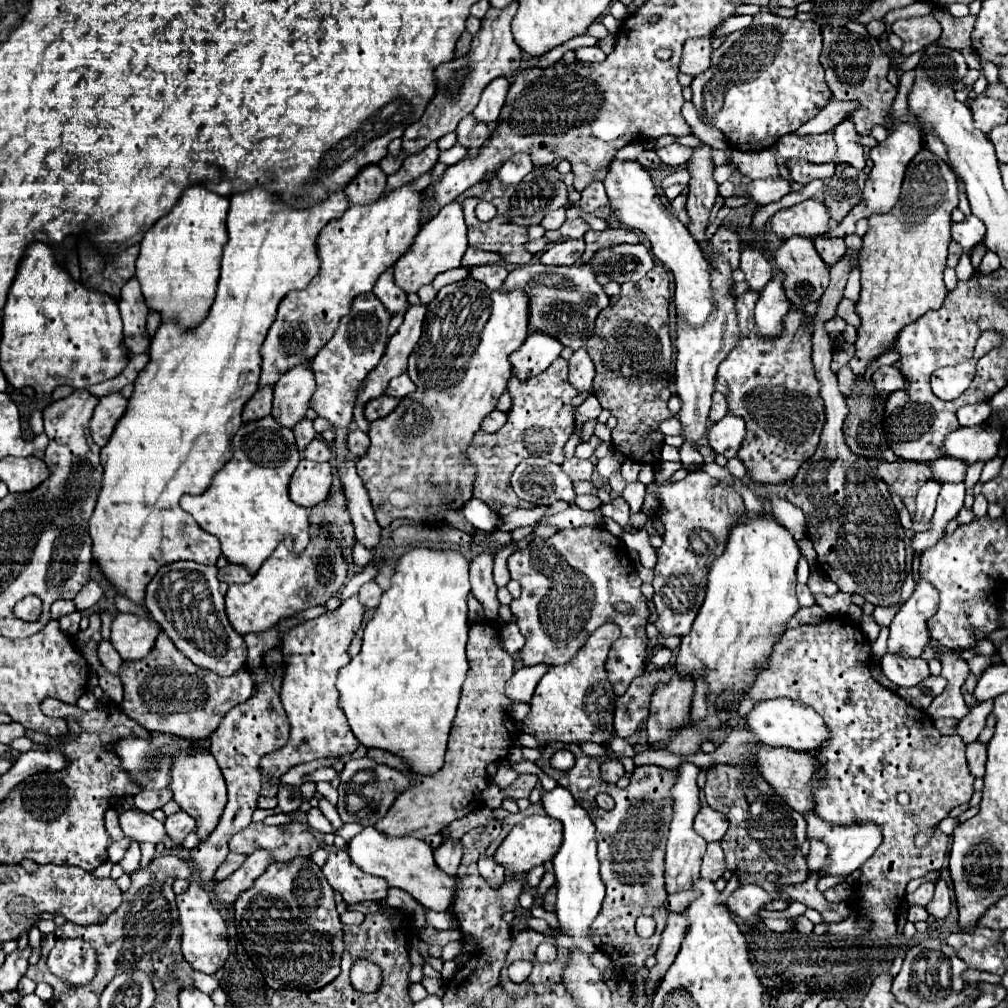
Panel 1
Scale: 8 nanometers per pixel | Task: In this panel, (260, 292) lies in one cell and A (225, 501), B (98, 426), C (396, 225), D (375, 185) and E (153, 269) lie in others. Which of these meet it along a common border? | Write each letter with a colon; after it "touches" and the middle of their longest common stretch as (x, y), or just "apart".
A: touches (204, 491)
B: touches (116, 425)
C: touches (292, 291)
D: touches (346, 197)
E: touches (217, 278)

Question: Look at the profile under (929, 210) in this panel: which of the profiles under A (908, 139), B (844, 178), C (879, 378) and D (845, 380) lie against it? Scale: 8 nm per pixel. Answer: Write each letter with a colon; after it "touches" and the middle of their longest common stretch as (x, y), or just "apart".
A: touches (900, 187)
B: apart
C: touches (874, 386)
D: touches (854, 377)

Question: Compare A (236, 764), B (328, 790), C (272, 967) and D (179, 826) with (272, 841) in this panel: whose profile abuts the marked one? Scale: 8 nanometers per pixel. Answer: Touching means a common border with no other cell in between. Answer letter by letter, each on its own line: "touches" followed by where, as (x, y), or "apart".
A: touches (235, 834)
B: apart
C: touches (290, 860)
D: apart

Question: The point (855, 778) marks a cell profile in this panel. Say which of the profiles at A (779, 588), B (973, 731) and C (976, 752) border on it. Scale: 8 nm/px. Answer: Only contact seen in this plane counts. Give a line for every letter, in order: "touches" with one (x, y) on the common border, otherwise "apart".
A: touches (769, 660)
B: touches (960, 738)
C: touches (967, 762)

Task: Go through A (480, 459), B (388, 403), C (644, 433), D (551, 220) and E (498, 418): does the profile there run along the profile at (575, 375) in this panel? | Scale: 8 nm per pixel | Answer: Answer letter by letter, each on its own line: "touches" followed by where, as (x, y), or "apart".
A: touches (568, 379)
B: apart
C: touches (593, 365)
D: apart
E: apart

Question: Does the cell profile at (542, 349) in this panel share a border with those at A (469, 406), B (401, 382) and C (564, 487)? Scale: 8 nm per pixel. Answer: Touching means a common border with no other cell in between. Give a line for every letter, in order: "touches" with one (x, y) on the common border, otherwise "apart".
A: touches (513, 352)
B: apart
C: apart

